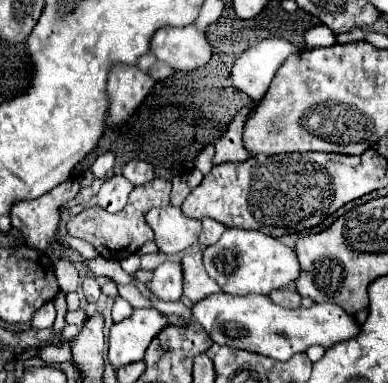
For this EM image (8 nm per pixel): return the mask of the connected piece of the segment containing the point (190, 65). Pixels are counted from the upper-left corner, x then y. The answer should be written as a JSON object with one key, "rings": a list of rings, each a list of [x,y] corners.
{"rings":[[[165,26],[155,32],[151,40],[151,50],[157,60],[169,64],[173,70],[191,72],[205,66],[211,60],[213,48],[197,26],[171,28]]]}

